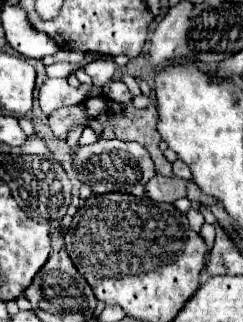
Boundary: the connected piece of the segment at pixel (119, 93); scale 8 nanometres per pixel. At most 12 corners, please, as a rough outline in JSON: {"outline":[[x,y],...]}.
{"outline":[[110,82],[106,94],[114,102],[132,100],[124,82]]}

